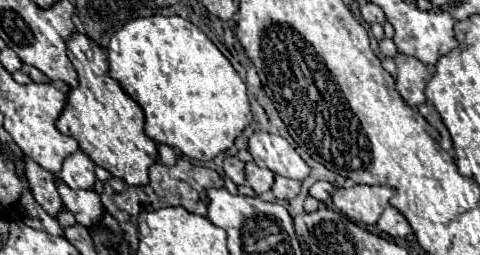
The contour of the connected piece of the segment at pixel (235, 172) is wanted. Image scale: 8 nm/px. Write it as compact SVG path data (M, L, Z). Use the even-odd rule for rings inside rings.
M226 156L224 158L224 172L226 172L226 176L236 186L246 184L246 178L244 178L244 162L240 162L236 156Z

